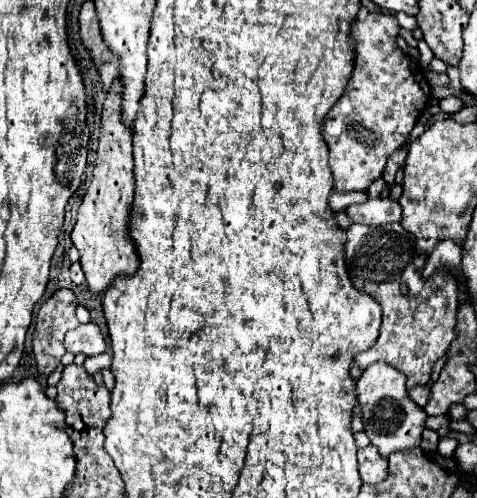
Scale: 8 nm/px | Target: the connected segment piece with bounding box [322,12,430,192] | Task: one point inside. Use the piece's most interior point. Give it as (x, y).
(387, 92)

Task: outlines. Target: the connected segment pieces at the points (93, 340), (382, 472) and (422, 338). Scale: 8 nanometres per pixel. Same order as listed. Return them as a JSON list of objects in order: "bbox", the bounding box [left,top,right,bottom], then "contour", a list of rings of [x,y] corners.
[{"bbox":[64,322,106,356],"contour":[[[88,322],[88,324],[80,324],[78,328],[66,332],[64,338],[66,350],[72,354],[86,354],[86,356],[98,356],[106,350],[106,340],[98,328],[98,324]]]},{"bbox":[358,446,388,482],"contour":[[[366,446],[358,450],[358,470],[364,482],[368,480],[384,480],[388,476],[388,460],[382,458],[374,446]]]},{"bbox":[346,224,458,388],"contour":[[[352,224],[346,230],[346,268],[356,290],[372,296],[382,306],[382,326],[376,344],[356,356],[356,364],[366,370],[370,364],[384,360],[404,372],[408,388],[426,386],[436,360],[440,360],[456,338],[458,288],[452,278],[422,280],[420,272],[426,254],[416,248],[416,238],[402,224],[364,226]]]}]

